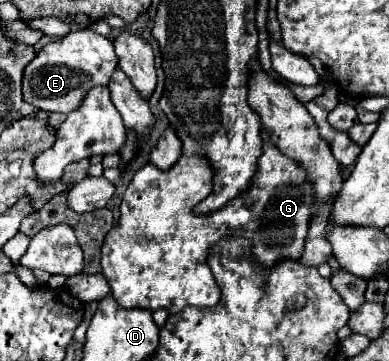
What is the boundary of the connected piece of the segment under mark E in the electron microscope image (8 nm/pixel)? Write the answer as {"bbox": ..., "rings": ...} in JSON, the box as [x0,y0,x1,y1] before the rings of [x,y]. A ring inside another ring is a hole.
{"bbox":[22,30,118,114],"rings":[[[80,30],[46,44],[36,58],[24,68],[22,78],[22,98],[44,112],[64,112],[70,114],[78,108],[84,94],[92,86],[106,86],[118,68],[118,56],[108,38],[92,32]]]}

